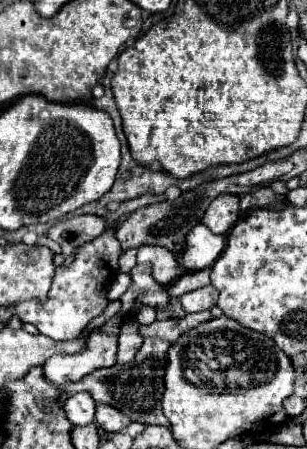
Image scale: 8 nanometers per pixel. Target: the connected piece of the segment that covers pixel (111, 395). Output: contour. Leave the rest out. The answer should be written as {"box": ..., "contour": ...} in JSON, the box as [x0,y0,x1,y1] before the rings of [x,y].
{"box":[62,338,170,426],"contour":[[[146,338],[142,348],[138,350],[136,358],[128,364],[114,364],[110,368],[98,368],[90,374],[86,374],[78,382],[68,382],[62,386],[66,394],[76,394],[76,392],[90,392],[90,396],[98,404],[110,404],[118,410],[122,410],[130,420],[142,422],[146,426],[150,424],[160,424],[160,426],[170,426],[166,420],[160,398],[162,398],[162,368],[166,366],[166,348],[170,344],[162,338]]]}

